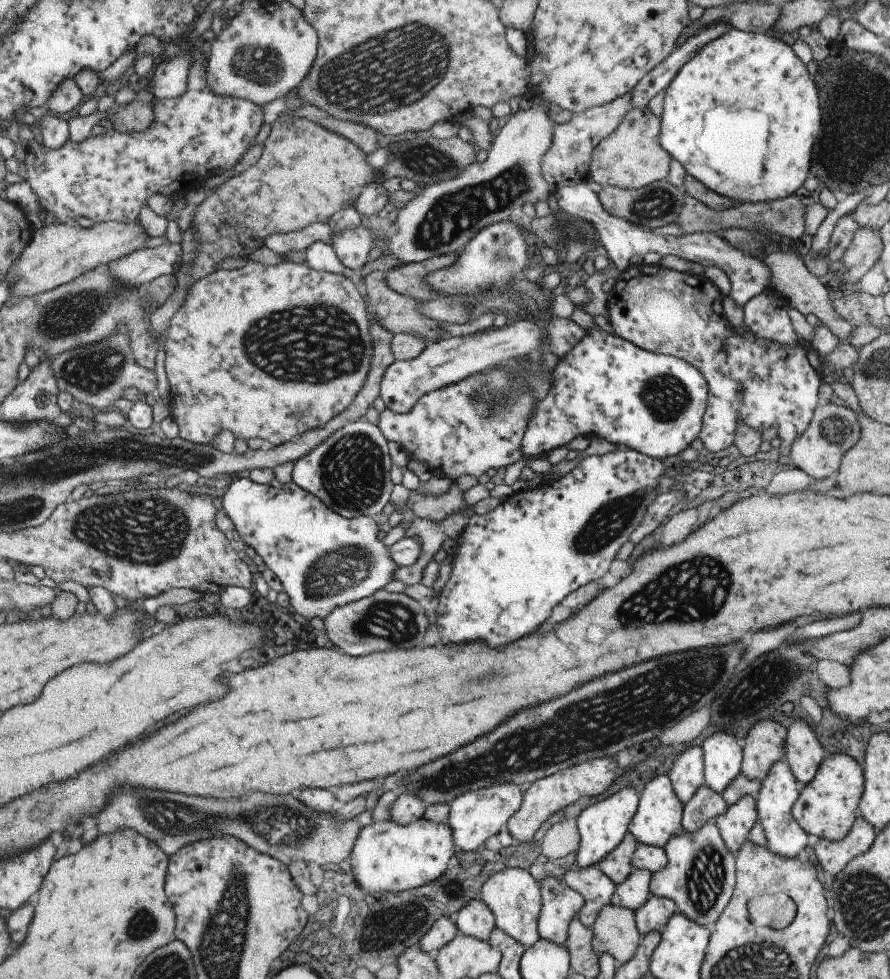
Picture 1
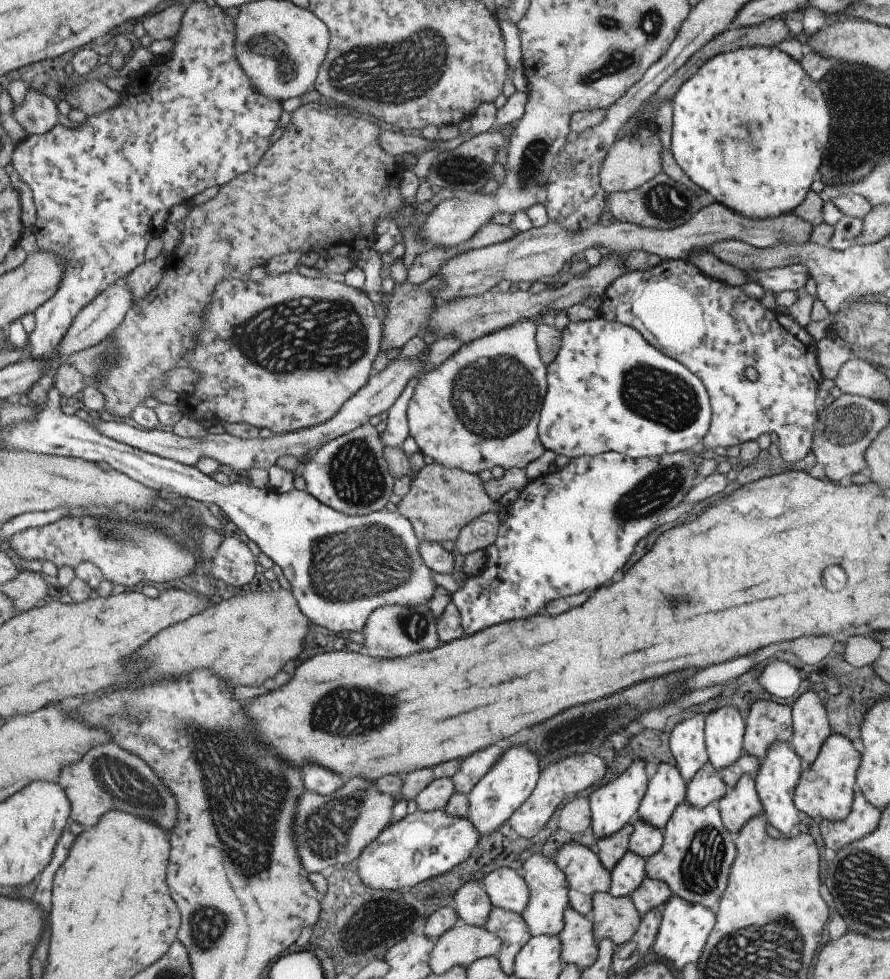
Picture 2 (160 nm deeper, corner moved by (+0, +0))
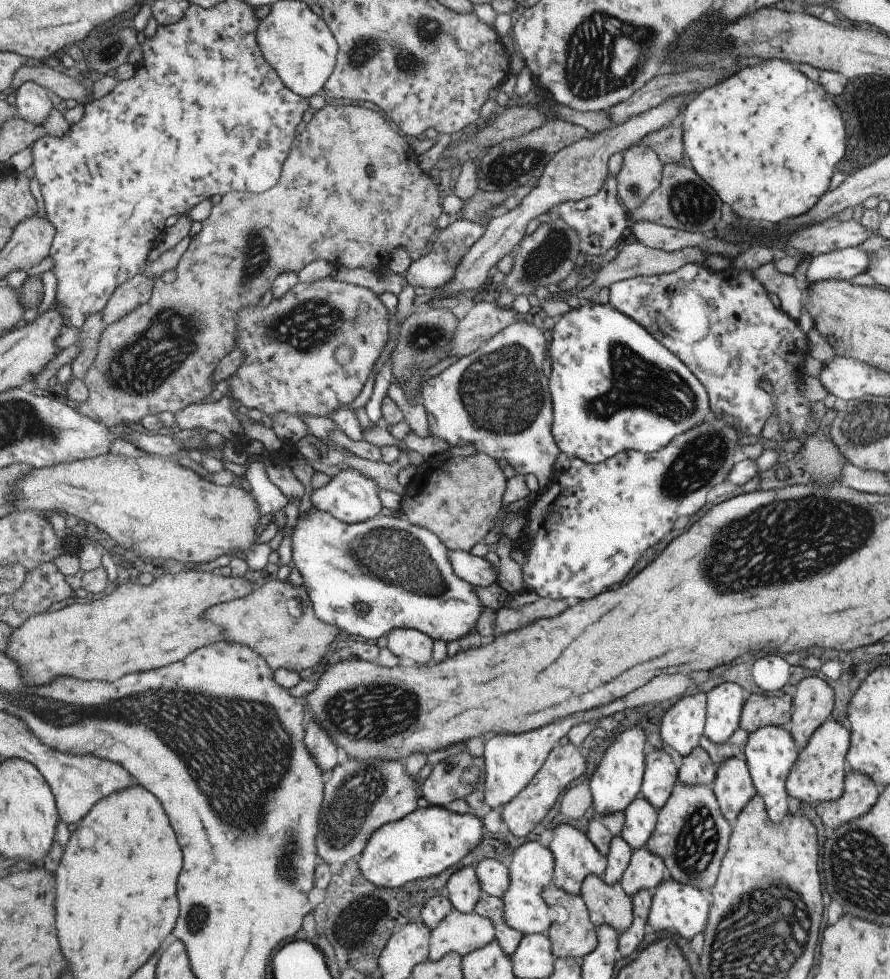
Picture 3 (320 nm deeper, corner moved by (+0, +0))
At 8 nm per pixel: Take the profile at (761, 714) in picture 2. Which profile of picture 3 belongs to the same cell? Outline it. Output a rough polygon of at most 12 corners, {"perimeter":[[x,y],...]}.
{"perimeter":[[790,690],[747,694],[739,727],[787,728]]}

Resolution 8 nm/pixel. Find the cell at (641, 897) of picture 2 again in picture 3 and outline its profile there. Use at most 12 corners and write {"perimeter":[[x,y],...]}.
{"perimeter":[[644,847],[631,851],[618,883],[631,898],[652,892],[667,876],[661,858]]}

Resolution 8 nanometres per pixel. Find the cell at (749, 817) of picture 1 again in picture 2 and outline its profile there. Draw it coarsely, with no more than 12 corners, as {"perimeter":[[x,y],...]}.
{"perimeter":[[742,774],[715,803],[733,835],[762,812],[753,778]]}

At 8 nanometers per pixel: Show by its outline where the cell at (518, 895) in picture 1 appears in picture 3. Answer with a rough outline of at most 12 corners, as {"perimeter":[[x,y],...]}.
{"perimeter":[[483,858],[473,868],[482,892],[500,899],[506,867]]}

